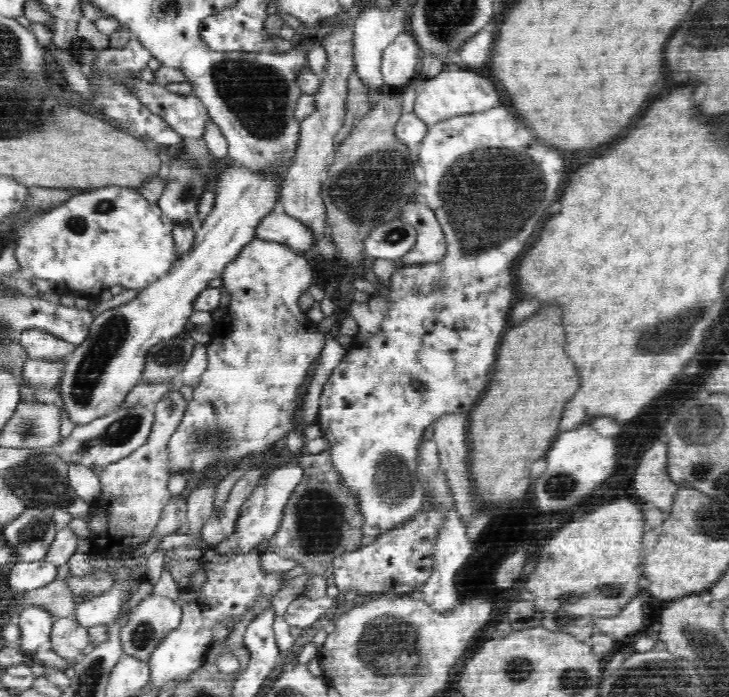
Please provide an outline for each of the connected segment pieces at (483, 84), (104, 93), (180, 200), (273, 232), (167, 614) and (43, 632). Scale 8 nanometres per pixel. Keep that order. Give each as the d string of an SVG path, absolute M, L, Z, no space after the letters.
M450 69L448 72L441 72L438 76L430 78L425 82L423 89L420 89L414 100L413 112L426 123L428 129L437 122L452 118L458 115L469 115L470 113L482 112L489 108L497 107L502 102L496 84L492 76L480 76L476 72L468 70Z
M131 36L124 48L106 48L96 52L98 52L98 58L90 64L90 68L100 70L100 76L90 80L94 88L94 98L92 98L94 108L104 112L108 118L114 118L122 126L122 130L126 130L135 137L148 136L150 143L158 142L166 146L180 143L183 136L174 131L161 116L146 108L132 88L132 83L136 82L136 74L148 66L148 60L152 58L151 52L135 36Z
M207 121L203 139L206 140L206 144L202 142L202 138L184 138L184 148L168 164L170 174L168 174L168 178L165 178L163 193L157 205L174 223L190 224L190 222L198 220L198 203L202 198L204 186L208 182L208 174L212 170L212 160L214 160L212 155L216 158L224 158L229 154L228 141L214 121Z
M277 209L263 217L258 224L256 238L286 245L294 251L312 253L316 250L317 237L305 222Z
M151 594L140 601L128 615L126 624L120 628L121 647L124 654L134 656L143 663L148 663L158 644L166 638L166 635L181 622L182 609L168 597Z
M30 605L21 611L18 619L20 631L20 642L18 648L26 654L28 660L33 660L35 650L50 639L54 617L44 606Z

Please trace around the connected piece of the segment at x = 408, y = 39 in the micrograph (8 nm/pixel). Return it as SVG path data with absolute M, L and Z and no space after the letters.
M400 33L382 54L381 72L389 87L411 83L419 76L422 54L410 33Z

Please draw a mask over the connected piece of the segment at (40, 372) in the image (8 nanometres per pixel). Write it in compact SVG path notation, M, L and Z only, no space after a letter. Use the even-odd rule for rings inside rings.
M26 359L22 366L22 377L26 384L34 388L57 388L65 371L64 361L60 359Z

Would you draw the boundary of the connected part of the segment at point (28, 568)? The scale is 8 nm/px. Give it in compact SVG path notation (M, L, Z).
M44 559L13 564L8 574L8 584L14 591L22 593L42 588L56 580L58 567Z

